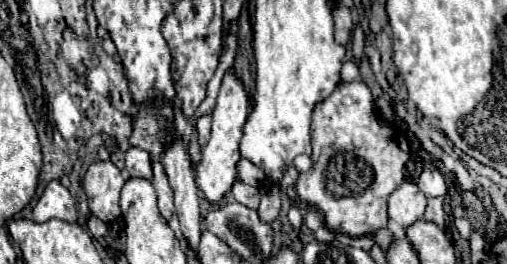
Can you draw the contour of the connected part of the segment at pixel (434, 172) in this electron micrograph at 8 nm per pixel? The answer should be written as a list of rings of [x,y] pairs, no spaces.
[[[425,168],[417,180],[417,186],[423,190],[423,194],[427,198],[433,198],[433,196],[443,196],[447,194],[447,184],[445,184],[445,178],[443,174],[437,170],[437,168]]]

